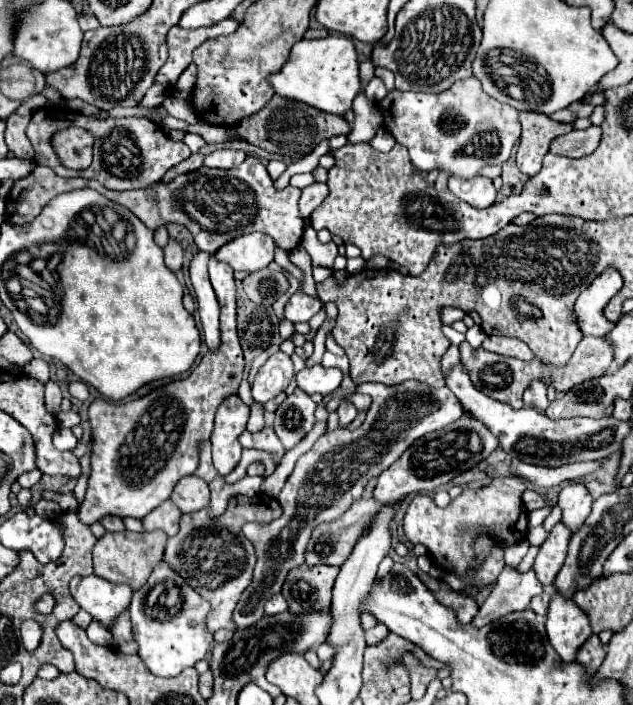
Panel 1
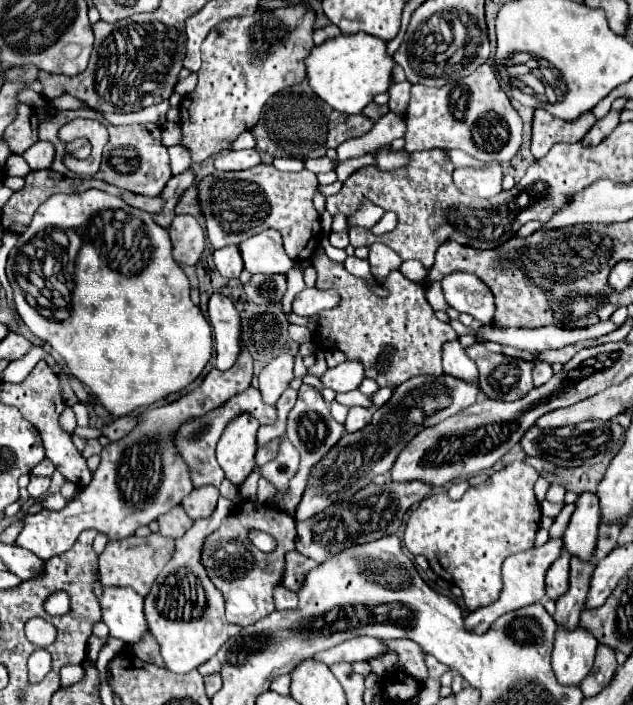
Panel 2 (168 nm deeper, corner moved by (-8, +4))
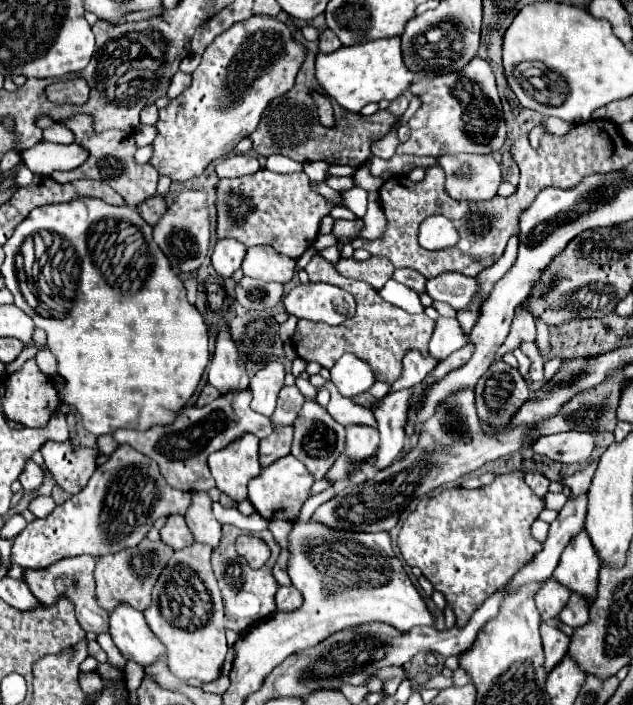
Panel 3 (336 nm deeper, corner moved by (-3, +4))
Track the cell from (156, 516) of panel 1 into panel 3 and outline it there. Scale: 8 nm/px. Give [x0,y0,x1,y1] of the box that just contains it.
[160,515,194,549]

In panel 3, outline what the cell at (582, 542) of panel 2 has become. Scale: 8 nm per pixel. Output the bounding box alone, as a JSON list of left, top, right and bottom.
[554,529,600,599]

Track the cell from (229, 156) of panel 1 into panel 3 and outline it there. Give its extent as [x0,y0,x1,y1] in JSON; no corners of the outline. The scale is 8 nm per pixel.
[216,153,260,177]

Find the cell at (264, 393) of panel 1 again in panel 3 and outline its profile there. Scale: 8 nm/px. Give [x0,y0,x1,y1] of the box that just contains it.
[250,361,284,417]

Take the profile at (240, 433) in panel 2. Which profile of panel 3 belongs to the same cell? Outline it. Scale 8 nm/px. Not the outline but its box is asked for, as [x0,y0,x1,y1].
[208,433,260,501]

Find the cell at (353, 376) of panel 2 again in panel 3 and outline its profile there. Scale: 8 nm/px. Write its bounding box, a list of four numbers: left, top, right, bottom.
[330,353,376,397]

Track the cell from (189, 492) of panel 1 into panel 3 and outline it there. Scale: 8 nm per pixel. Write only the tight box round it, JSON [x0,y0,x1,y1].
[184,491,222,547]

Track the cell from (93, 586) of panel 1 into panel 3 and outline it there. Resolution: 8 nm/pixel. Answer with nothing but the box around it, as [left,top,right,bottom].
[108,603,166,667]

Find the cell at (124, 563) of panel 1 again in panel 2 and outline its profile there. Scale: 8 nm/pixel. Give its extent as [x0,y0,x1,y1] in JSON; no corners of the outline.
[99,533,175,595]

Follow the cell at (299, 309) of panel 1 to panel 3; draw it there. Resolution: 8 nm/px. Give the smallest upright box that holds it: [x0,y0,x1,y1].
[284,283,356,325]

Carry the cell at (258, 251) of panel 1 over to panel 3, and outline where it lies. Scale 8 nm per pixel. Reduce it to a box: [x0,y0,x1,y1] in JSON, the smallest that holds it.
[242,245,296,283]

